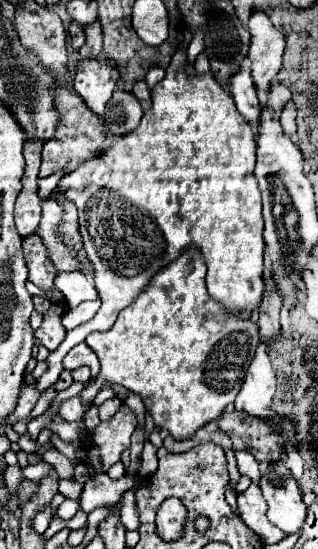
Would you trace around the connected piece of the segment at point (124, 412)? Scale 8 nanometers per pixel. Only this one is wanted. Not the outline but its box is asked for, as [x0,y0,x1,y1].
[87,404,137,472]

